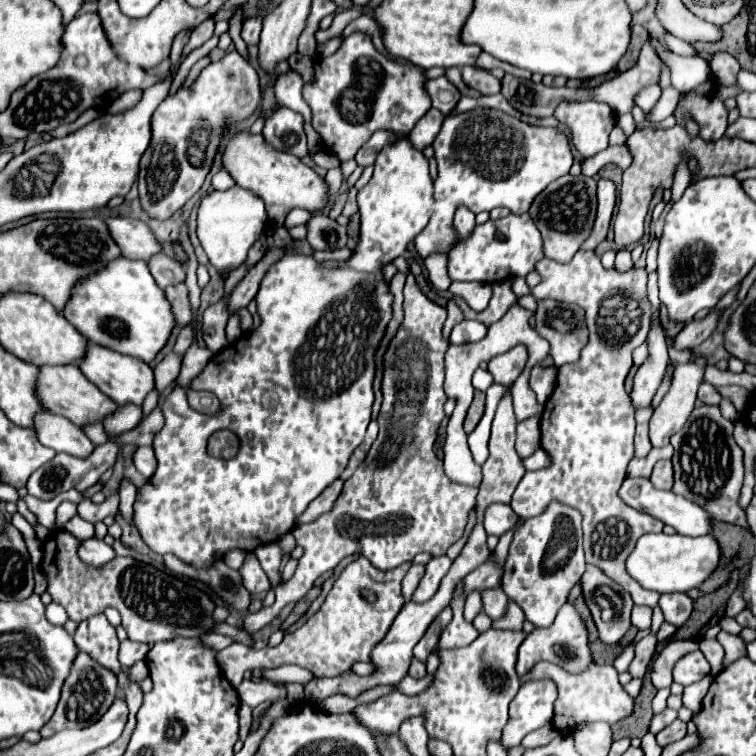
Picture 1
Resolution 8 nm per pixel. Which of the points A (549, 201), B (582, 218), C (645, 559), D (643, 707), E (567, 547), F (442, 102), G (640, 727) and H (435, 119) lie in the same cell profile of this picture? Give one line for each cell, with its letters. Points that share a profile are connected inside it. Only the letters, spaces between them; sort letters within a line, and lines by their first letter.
A B
C
D G
E
F
H

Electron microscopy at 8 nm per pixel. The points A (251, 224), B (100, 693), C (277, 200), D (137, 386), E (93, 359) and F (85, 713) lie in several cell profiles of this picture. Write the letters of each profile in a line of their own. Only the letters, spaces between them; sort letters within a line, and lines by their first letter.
A
B F
C
D E

